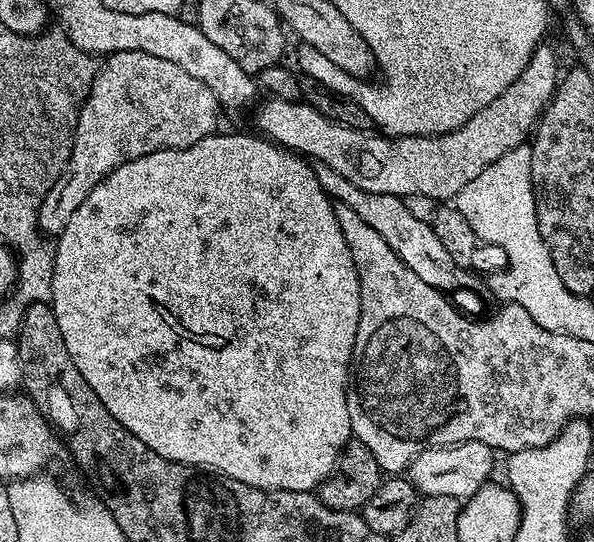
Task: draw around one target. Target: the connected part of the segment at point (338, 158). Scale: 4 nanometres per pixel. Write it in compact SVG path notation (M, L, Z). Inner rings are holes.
M543 42L537 46L535 52L532 53L531 60L527 62L527 67L525 67L523 72L515 78L515 82L514 84L511 84L511 87L507 88L506 91L501 92L499 96L497 96L490 104L487 104L485 108L480 109L479 112L467 122L467 124L455 128L450 134L436 134L430 138L420 138L419 136L411 136L410 138L390 138L380 132L366 132L364 130L356 130L355 128L347 128L343 124L339 124L335 120L323 116L318 110L307 105L304 100L288 102L287 100L281 100L275 97L270 97L266 100L267 102L262 104L261 111L257 114L257 124L261 128L260 133L264 135L264 137L276 142L278 146L283 146L287 150L292 150L313 162L327 164L327 168L335 168L335 172L339 172L339 176L351 180L351 184L355 184L355 188L363 188L363 192L390 194L396 198L404 199L410 198L411 196L427 196L435 204L445 204L450 200L456 199L457 194L463 192L463 188L467 188L467 184L471 184L471 180L475 180L475 178L479 176L479 173L483 172L484 168L487 168L487 165L493 164L495 160L499 159L500 156L503 156L505 152L509 151L511 148L522 145L528 139L528 136L532 133L534 126L540 119L540 114L548 106L548 102L556 90L560 74L561 67L559 68L557 64L557 56L554 50L547 42Z

